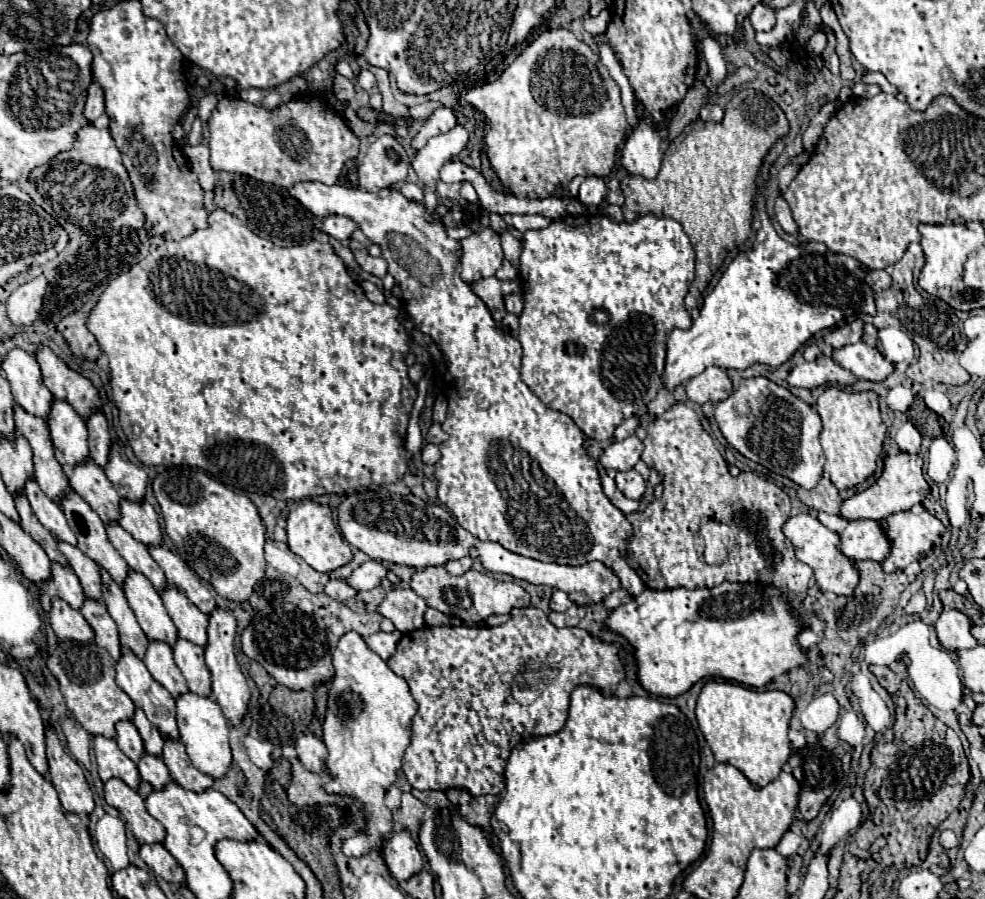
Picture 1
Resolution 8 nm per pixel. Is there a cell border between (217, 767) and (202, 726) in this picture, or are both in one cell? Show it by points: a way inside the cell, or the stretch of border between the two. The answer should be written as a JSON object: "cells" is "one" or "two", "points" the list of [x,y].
{"cells":"one","points":[[214,747]]}

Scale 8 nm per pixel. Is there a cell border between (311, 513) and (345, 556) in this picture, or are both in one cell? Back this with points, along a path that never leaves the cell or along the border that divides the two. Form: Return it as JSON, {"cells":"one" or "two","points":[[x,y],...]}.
{"cells":"one","points":[[318,538],[346,553]]}

